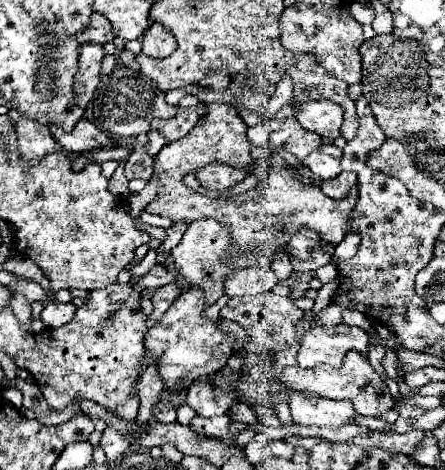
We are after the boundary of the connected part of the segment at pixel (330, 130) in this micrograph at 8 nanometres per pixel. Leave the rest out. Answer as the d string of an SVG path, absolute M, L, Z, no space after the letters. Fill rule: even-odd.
M324 99L324 101L300 103L300 111L296 113L296 119L302 125L302 129L336 139L340 137L344 111L338 103Z

